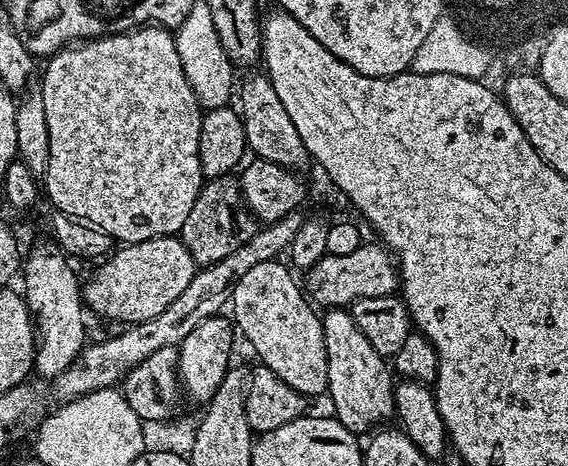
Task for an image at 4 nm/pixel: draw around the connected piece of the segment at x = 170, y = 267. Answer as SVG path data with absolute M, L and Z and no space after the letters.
M177 235L127 244L119 249L119 252L118 249L111 251L97 265L94 277L84 284L85 307L106 320L119 320L122 326L148 322L156 318L156 314L164 314L164 310L180 298L188 282L192 282L196 265Z

